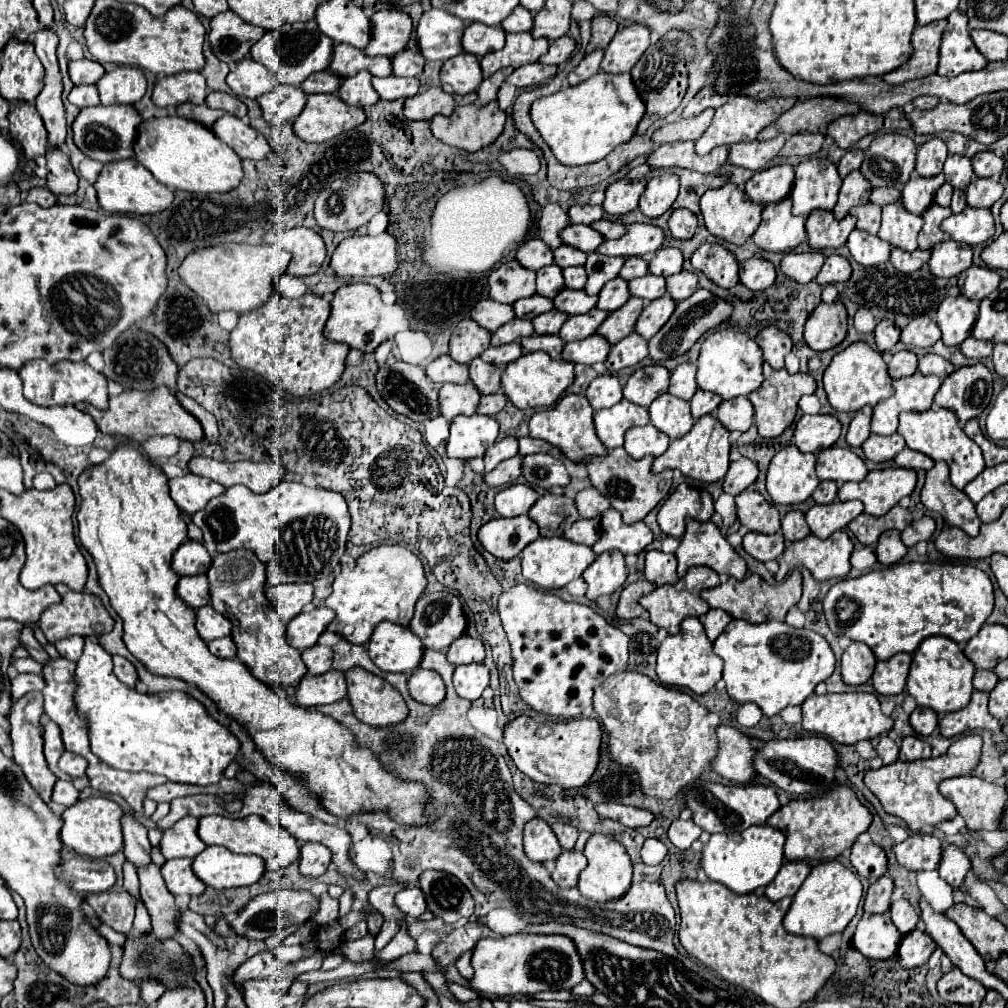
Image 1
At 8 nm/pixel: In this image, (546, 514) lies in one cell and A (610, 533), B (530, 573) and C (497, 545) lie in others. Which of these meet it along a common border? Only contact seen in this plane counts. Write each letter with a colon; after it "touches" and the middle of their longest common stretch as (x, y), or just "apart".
A: apart
B: touches (551, 536)
C: touches (535, 523)

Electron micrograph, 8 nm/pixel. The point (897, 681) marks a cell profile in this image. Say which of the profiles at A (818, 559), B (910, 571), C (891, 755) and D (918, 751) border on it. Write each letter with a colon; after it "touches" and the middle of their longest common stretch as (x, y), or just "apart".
A: apart
B: touches (894, 655)
C: apart
D: apart

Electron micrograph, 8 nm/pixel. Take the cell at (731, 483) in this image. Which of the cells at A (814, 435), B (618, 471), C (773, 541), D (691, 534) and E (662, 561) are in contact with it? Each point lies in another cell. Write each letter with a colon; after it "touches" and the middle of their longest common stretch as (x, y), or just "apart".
A: apart
B: apart
C: apart
D: apart
E: apart

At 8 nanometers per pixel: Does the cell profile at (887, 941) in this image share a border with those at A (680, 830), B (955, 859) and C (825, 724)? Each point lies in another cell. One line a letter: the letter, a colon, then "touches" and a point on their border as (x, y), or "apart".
A: apart
B: apart
C: apart

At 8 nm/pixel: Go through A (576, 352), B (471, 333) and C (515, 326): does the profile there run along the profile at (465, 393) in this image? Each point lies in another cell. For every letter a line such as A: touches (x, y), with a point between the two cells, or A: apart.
A: apart
B: apart
C: apart

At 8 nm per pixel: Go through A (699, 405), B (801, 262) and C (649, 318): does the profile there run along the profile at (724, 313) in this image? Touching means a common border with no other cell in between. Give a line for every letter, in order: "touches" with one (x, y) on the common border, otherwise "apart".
A: apart
B: apart
C: touches (664, 323)

